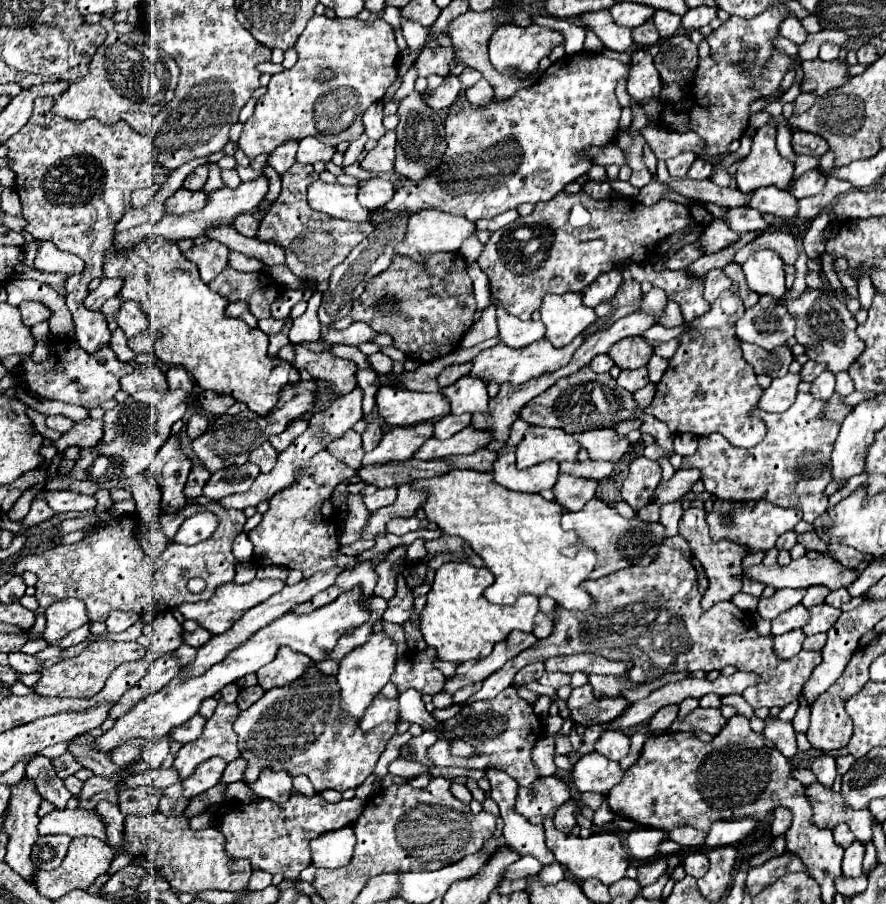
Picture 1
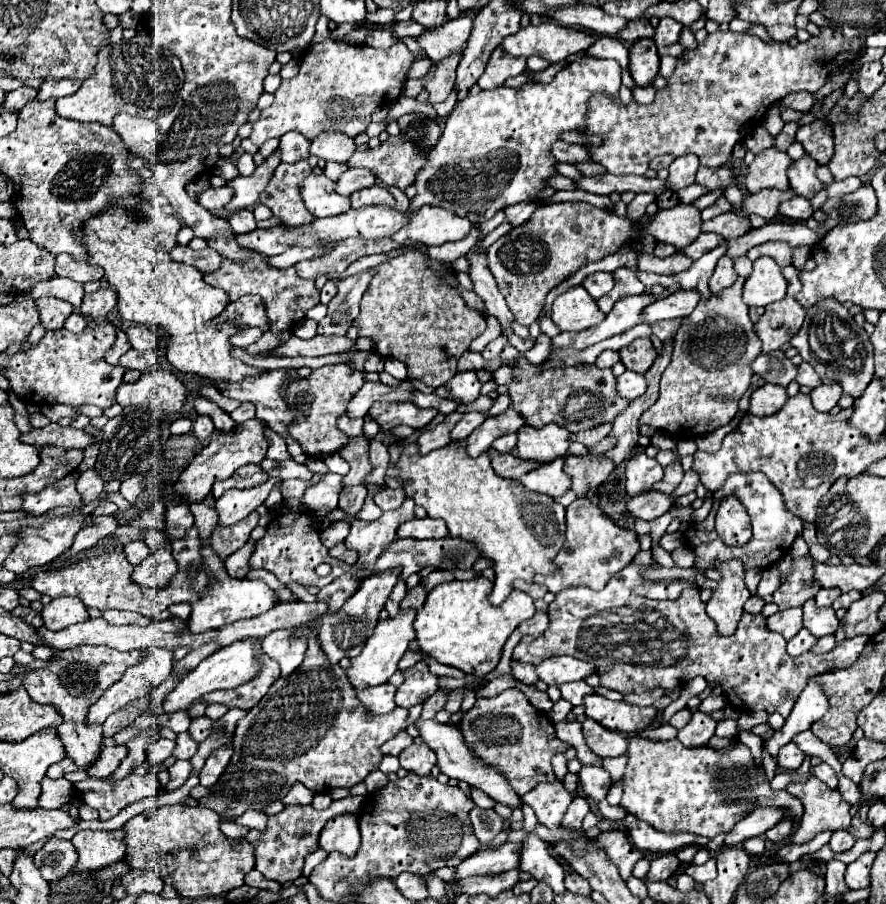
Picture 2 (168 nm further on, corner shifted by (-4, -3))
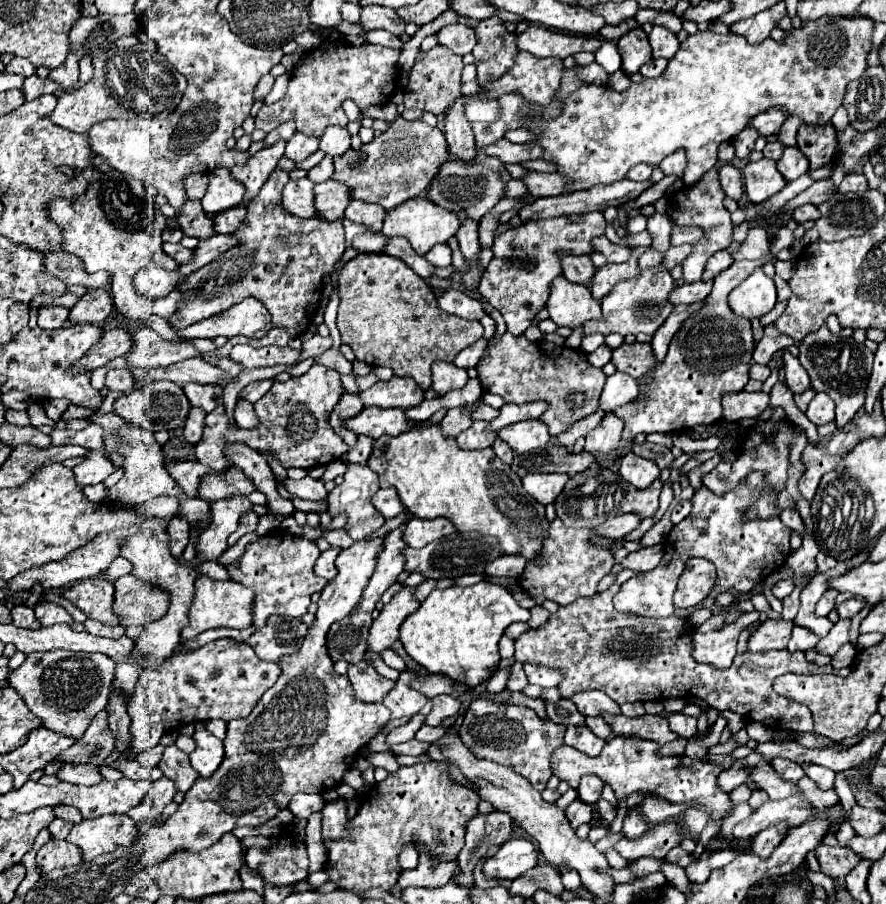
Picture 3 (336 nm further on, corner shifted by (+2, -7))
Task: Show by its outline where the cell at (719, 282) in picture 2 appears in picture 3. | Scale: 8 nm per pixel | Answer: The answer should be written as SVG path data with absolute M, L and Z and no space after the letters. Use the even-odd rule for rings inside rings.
M727 249L717 251L715 255L711 255L711 259L709 259L707 265L705 265L703 281L711 281L711 279L715 279L715 275L719 275L719 271L727 269L731 263L733 263L733 257L731 257L731 253L729 253Z

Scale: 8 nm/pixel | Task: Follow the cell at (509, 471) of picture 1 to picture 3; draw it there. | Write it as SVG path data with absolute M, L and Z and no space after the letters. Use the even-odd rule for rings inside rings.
M527 473L523 477L523 487L535 501L539 501L541 505L549 505L555 501L559 491L563 491L567 479L569 477L565 473Z

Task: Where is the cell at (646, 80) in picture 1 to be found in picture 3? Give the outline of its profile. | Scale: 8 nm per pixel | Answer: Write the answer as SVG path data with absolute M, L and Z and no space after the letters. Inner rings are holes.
M635 27L627 35L623 35L617 41L621 61L623 61L623 71L625 73L637 73L639 67L647 61L651 61L651 45L647 41L647 33L641 27Z

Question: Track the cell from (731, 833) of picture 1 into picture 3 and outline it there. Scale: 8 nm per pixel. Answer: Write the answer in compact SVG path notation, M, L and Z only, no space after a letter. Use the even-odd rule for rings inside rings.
M807 776L797 783L797 787L799 787L797 795L787 797L783 801L765 801L747 819L737 823L733 827L735 839L751 839L763 827L769 827L781 821L787 821L789 825L799 825L811 819L813 813L839 805L839 795L833 789L821 791L819 787L815 787L811 779L807 779Z

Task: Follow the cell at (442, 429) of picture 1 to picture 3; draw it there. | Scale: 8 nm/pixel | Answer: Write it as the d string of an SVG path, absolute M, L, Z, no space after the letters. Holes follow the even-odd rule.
M475 421L467 431L457 435L457 443L461 449L485 449L491 447L497 439L495 431L489 431L487 421Z

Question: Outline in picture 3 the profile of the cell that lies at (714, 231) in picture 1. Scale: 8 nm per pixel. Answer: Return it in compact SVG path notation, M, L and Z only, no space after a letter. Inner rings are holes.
M679 245L679 247L669 247L665 253L663 253L663 267L665 269L673 269L675 265L683 263L685 257L689 255L691 251L691 245Z

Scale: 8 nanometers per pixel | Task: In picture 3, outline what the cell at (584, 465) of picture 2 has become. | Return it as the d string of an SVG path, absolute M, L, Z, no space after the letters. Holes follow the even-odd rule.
M605 413L599 427L595 427L587 435L585 451L591 451L593 455L599 455L601 459L607 457L609 451L613 451L619 445L621 431L623 431L623 421L615 413Z

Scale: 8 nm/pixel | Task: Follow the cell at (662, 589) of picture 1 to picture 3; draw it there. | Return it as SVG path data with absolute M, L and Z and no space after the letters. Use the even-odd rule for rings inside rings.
M611 585L607 591L593 595L591 599L577 599L575 603L567 607L559 607L557 613L549 617L549 621L537 629L529 629L527 633L519 635L515 641L515 659L519 663L535 663L535 665L547 665L555 667L565 673L565 699L571 699L579 691L591 691L599 689L607 693L615 703L627 703L627 701L665 701L669 697L699 697L711 707L719 711L735 711L743 715L749 721L759 721L767 727L773 727L775 731L781 729L813 729L811 711L795 701L783 699L775 695L773 681L775 677L783 673L799 673L799 675L819 675L819 673L839 673L841 677L849 675L849 669L835 671L831 665L817 667L813 663L807 663L803 651L789 653L783 651L763 651L763 653L751 653L745 651L743 655L735 657L735 663L727 671L715 671L713 667L705 667L701 663L695 663L691 659L693 643L691 643L691 627L687 619L681 617L667 617L667 619L643 619L635 615L619 615L619 611L613 609L613 595L617 593L617 585Z

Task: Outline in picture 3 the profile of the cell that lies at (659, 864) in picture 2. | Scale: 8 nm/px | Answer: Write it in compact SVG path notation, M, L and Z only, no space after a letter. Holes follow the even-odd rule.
M679 845L679 847L675 847L675 849L671 849L671 851L667 853L667 859L665 859L663 863L677 863L677 865L681 865L681 867L687 867L691 861L693 861L693 855L687 853L687 851Z

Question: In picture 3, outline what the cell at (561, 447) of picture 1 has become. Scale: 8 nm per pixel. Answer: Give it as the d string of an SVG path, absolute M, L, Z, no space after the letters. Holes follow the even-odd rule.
M529 419L507 425L497 431L499 439L503 439L515 453L529 453L539 447L545 447L549 441L549 431L543 421Z

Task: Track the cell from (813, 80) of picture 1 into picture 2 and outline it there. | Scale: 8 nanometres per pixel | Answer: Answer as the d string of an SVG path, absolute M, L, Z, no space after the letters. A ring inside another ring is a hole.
M801 91L801 93L793 93L793 95L787 95L785 99L781 99L781 105L797 109L797 111L809 111L813 101L815 101L815 95Z

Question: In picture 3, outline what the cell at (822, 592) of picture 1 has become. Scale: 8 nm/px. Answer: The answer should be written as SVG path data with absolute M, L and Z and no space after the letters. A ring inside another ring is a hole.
M835 589L825 591L825 593L823 593L823 597L819 599L817 607L815 607L815 615L819 615L819 617L827 617L827 613L835 607L835 597L837 597Z

